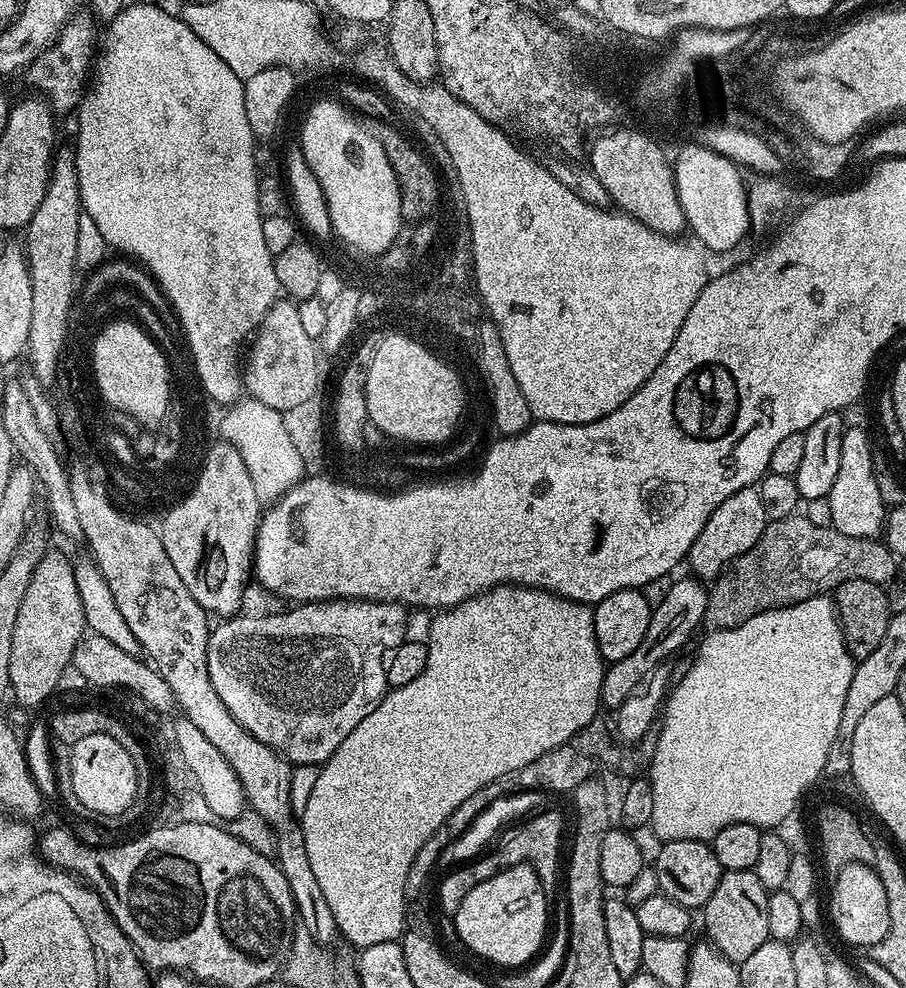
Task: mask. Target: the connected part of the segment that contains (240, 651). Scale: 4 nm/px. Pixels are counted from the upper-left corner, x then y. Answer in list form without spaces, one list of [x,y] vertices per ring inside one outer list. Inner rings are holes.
[[[326,600],[315,604],[297,603],[289,612],[276,612],[273,616],[244,616],[237,614],[231,618],[219,621],[220,625],[213,627],[208,634],[208,673],[214,690],[218,690],[218,698],[222,698],[222,706],[234,714],[234,718],[247,732],[254,734],[258,742],[269,744],[275,748],[285,760],[293,765],[310,764],[319,766],[328,760],[343,740],[348,737],[350,730],[370,714],[372,704],[379,702],[384,693],[389,691],[388,670],[386,661],[393,648],[404,643],[408,628],[408,616],[405,605],[394,604],[391,600]],[[352,699],[368,700],[365,704],[352,704]]]

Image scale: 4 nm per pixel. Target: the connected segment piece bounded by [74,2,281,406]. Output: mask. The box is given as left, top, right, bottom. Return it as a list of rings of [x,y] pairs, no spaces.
[[[129,3],[125,6],[116,17],[107,21],[108,28],[108,49],[104,53],[99,53],[98,59],[94,64],[94,71],[90,76],[90,87],[85,91],[79,105],[78,115],[76,120],[76,146],[74,145],[74,153],[76,159],[76,168],[78,176],[78,184],[80,186],[80,202],[83,211],[90,215],[94,223],[101,230],[102,238],[105,240],[107,247],[114,250],[117,248],[117,253],[123,254],[128,258],[135,258],[144,268],[147,269],[149,275],[153,277],[159,284],[167,300],[171,304],[176,317],[179,320],[179,327],[184,332],[184,336],[188,339],[188,348],[192,351],[192,360],[196,363],[196,376],[200,379],[200,384],[204,387],[204,392],[212,400],[217,400],[223,406],[231,406],[241,399],[242,396],[242,348],[240,352],[240,340],[247,341],[259,329],[260,324],[266,318],[266,314],[270,309],[276,307],[276,301],[281,295],[280,283],[278,282],[278,274],[276,273],[276,262],[270,254],[270,250],[266,250],[266,237],[262,234],[262,222],[264,217],[260,214],[258,206],[258,186],[260,185],[260,176],[256,172],[256,144],[257,137],[253,136],[250,130],[250,121],[246,119],[246,102],[244,101],[244,80],[234,74],[234,70],[230,70],[230,66],[226,66],[226,62],[222,62],[222,58],[218,58],[218,54],[214,54],[214,50],[210,50],[210,46],[206,46],[206,42],[202,42],[202,38],[198,38],[198,34],[194,34],[194,30],[190,30],[190,26],[186,24],[183,18],[179,15],[171,16],[164,8],[159,8],[156,4],[133,4]]]

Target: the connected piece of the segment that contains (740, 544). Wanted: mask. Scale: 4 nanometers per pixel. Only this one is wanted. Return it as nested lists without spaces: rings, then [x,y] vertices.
[[[749,486],[730,494],[726,502],[719,504],[714,514],[710,514],[706,526],[702,526],[698,538],[690,546],[686,564],[692,567],[691,575],[701,582],[715,581],[733,560],[746,554],[746,550],[750,550],[750,546],[762,538],[768,521],[762,498],[755,487]]]

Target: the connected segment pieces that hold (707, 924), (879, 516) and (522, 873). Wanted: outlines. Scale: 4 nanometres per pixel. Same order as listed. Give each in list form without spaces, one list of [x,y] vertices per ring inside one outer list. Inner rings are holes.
[[[734,870],[725,872],[718,882],[710,902],[702,909],[704,928],[708,931],[707,943],[713,944],[728,960],[741,962],[769,940],[768,934],[768,897],[769,889],[758,882],[756,871]]]
[[[845,427],[842,438],[842,463],[838,466],[838,478],[834,478],[834,486],[827,499],[832,515],[831,527],[842,534],[850,534],[850,538],[879,537],[884,531],[886,505],[875,481],[875,462],[872,454],[872,440],[864,428]]]
[[[530,864],[510,866],[494,874],[494,878],[478,882],[454,913],[461,942],[474,955],[492,964],[505,964],[503,967],[508,970],[529,963],[546,943],[548,900],[544,892],[545,885],[540,883],[540,875]]]

